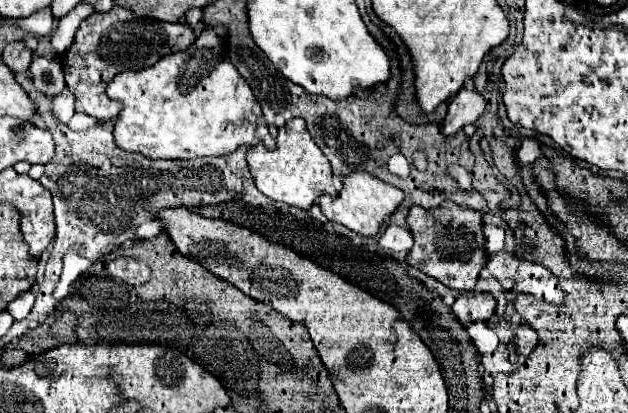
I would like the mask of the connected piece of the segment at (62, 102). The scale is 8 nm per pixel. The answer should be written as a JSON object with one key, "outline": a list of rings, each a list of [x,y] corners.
{"outline":[[[65,88],[65,92],[57,94],[55,96],[55,116],[61,120],[61,122],[69,122],[69,118],[75,114],[73,110],[73,94]]]}

